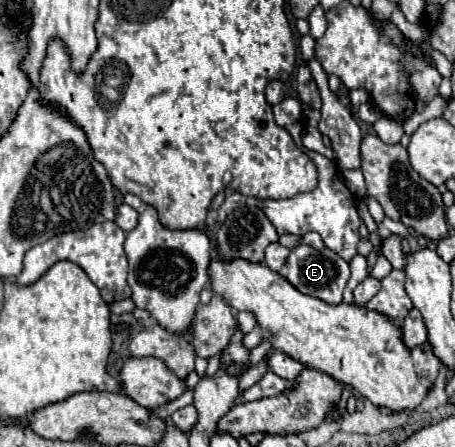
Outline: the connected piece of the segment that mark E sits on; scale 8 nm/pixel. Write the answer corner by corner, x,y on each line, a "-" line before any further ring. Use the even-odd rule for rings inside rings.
300,244
296,246
286,264
282,266
280,274
296,288
300,290
302,294
308,294
308,296
314,296
314,298
320,298
328,304
340,304
342,302
342,292
346,288
346,282
348,282
348,276
350,276
350,268
348,268
348,262
344,258
340,258
334,250
330,248
324,248
324,250
314,250
312,246
306,246
306,244

